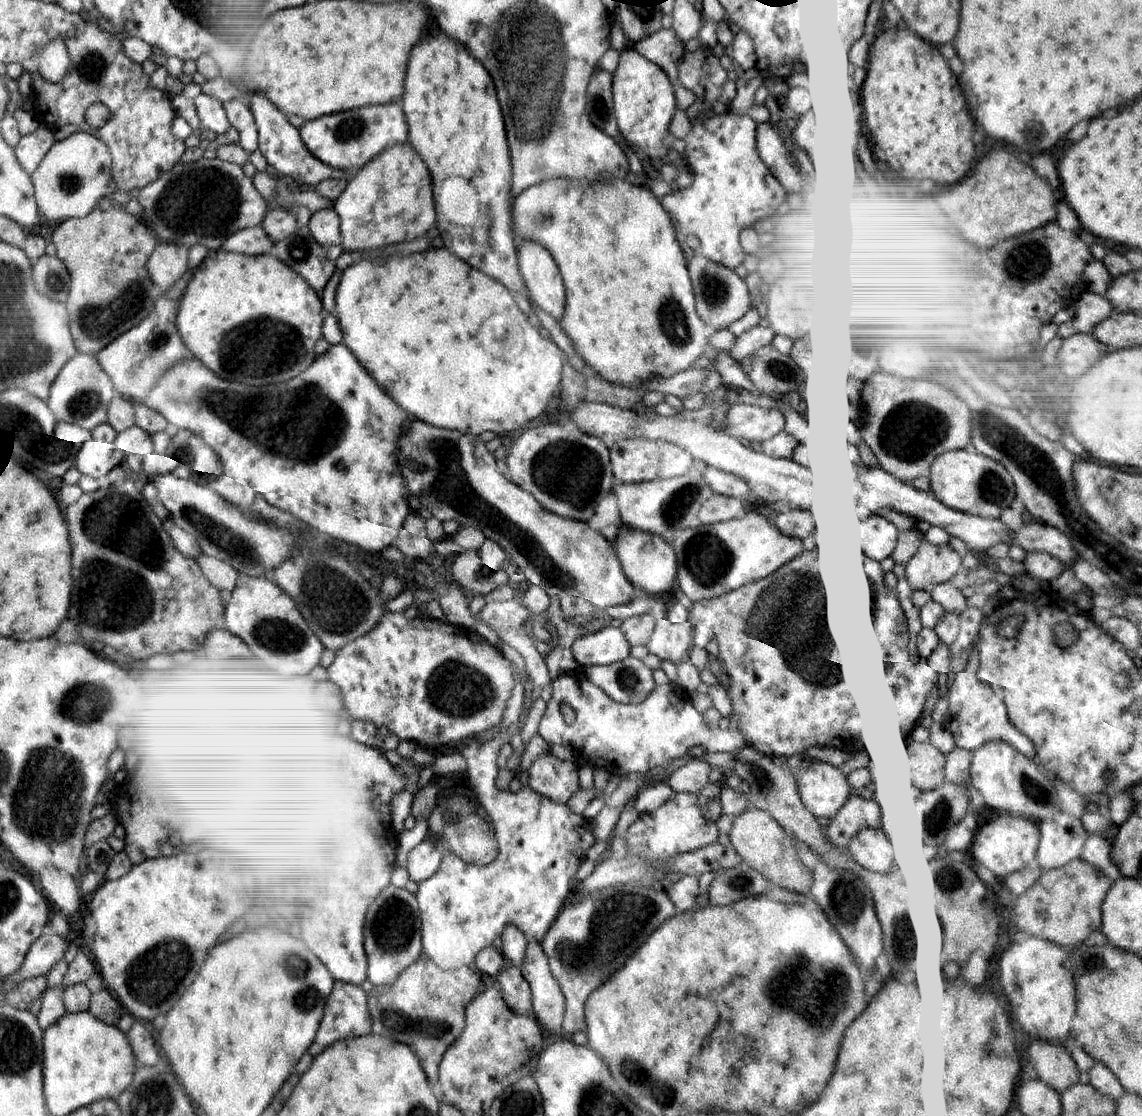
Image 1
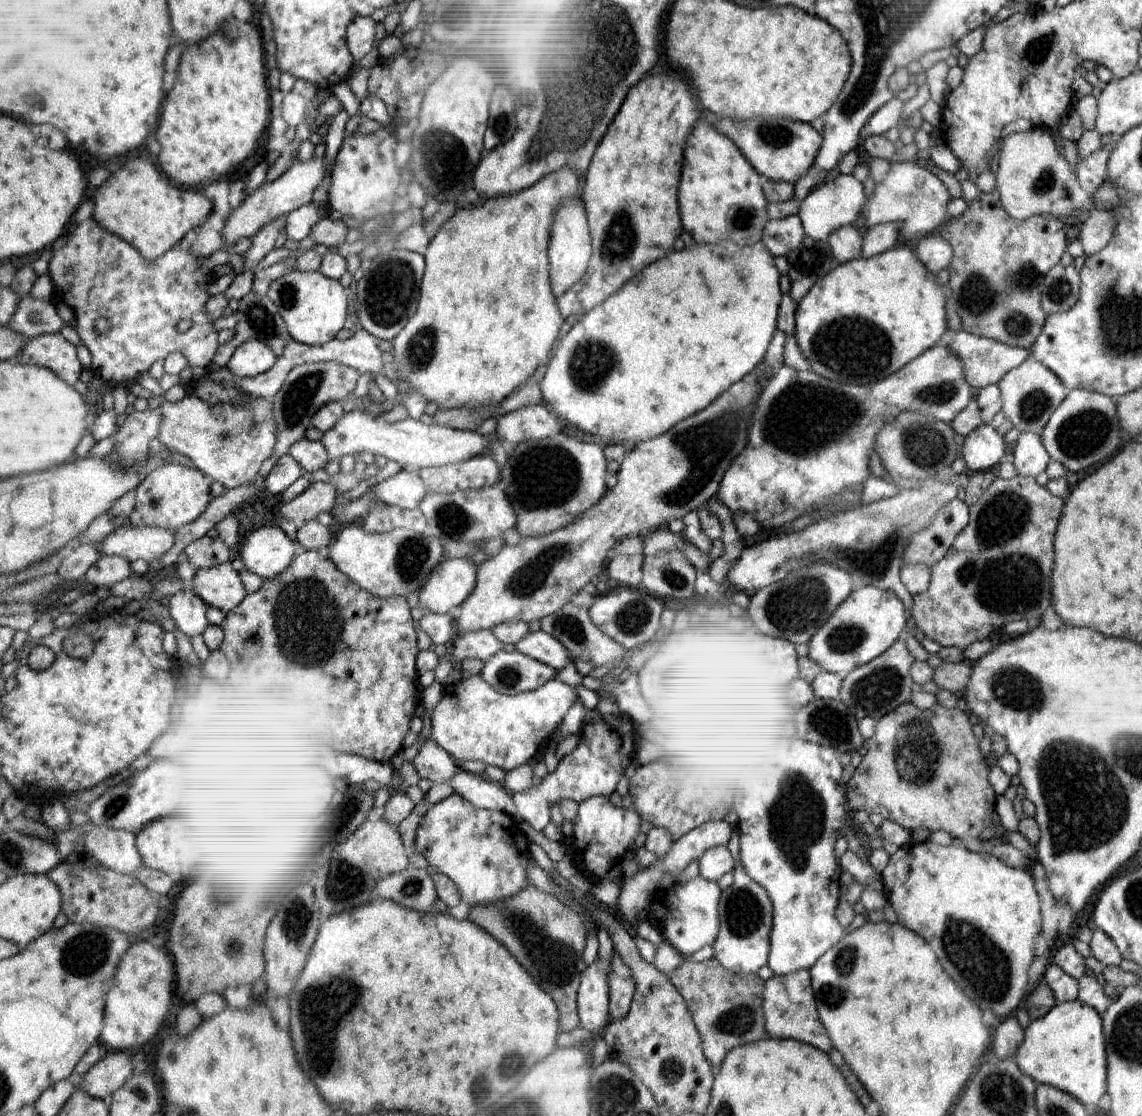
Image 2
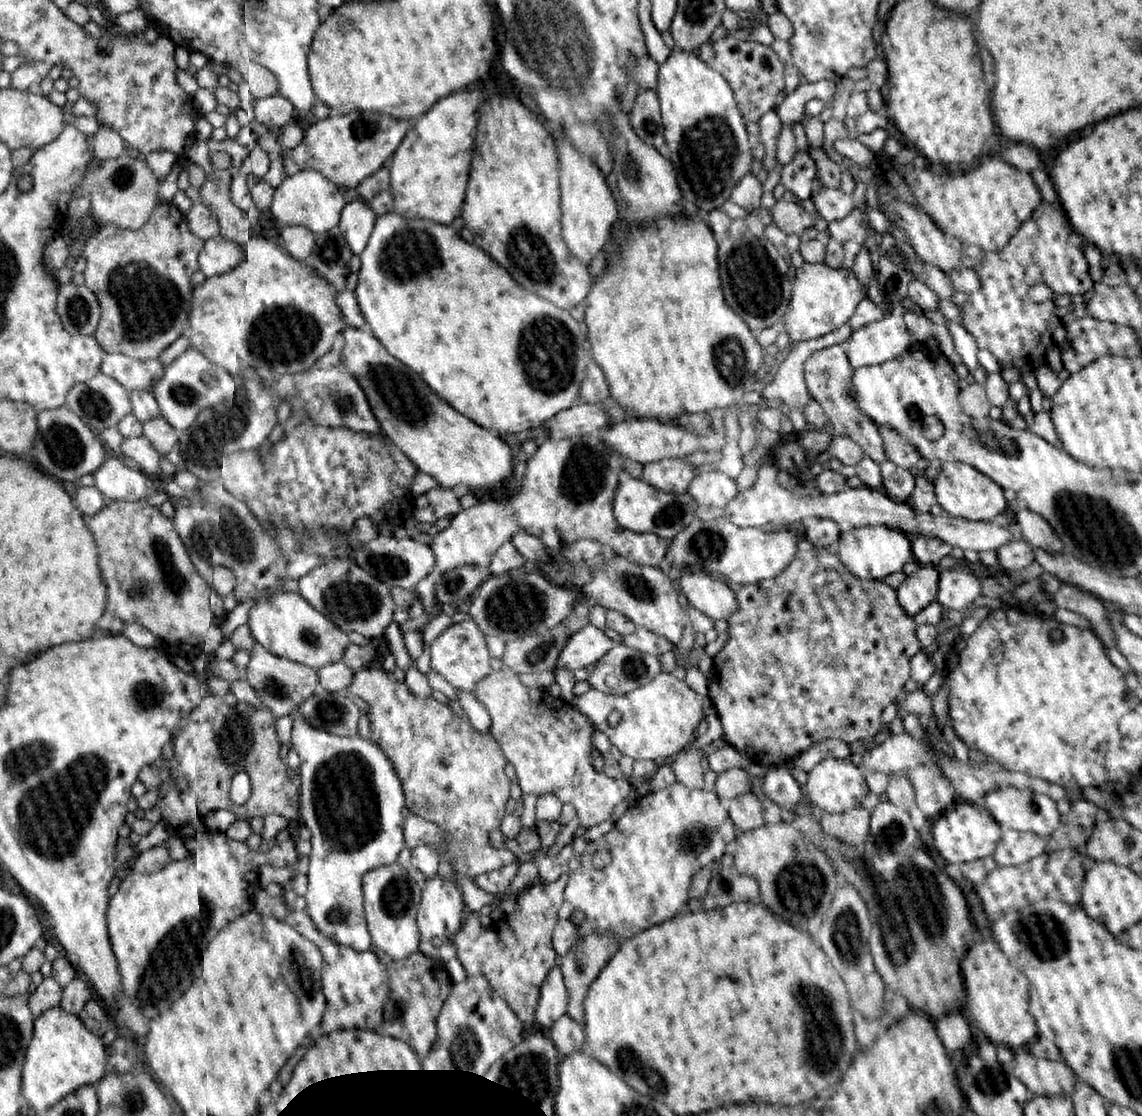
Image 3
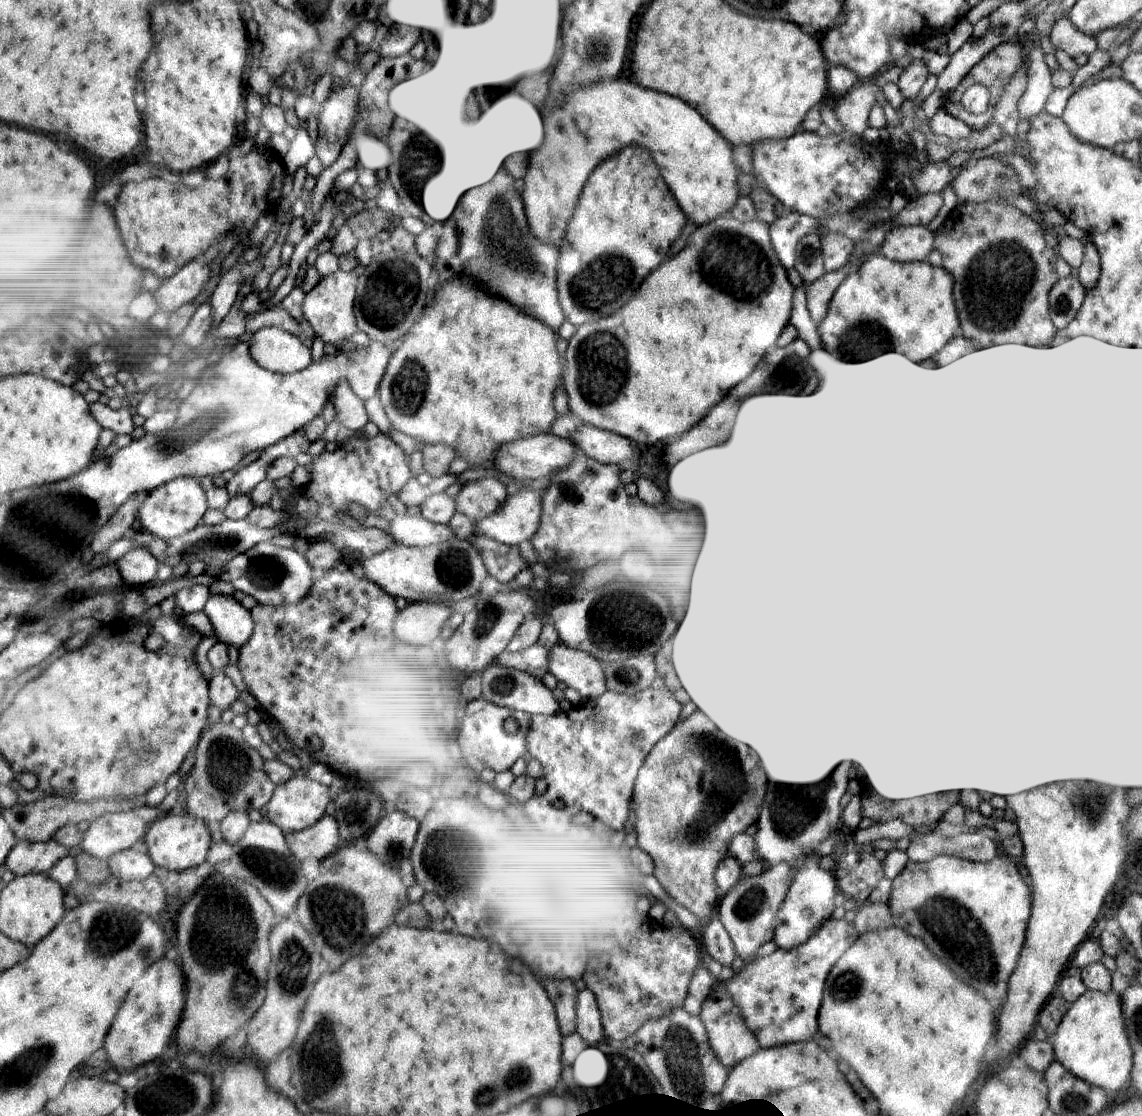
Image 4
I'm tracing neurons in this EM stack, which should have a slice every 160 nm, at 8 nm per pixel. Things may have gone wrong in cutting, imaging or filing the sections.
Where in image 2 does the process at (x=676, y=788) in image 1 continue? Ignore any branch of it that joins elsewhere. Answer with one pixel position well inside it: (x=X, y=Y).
(x=432, y=764)

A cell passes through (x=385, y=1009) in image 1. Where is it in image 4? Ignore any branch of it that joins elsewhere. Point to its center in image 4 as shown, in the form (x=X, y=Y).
(x=731, y=1041)

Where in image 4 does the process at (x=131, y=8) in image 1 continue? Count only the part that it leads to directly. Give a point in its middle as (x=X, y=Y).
(x=882, y=2)

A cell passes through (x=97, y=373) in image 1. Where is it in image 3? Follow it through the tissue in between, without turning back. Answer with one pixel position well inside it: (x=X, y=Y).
(x=101, y=403)

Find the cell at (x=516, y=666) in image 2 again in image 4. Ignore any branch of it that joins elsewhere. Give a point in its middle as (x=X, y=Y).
(x=508, y=688)

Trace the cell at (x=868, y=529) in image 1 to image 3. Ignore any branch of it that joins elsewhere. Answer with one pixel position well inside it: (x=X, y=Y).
(x=869, y=553)

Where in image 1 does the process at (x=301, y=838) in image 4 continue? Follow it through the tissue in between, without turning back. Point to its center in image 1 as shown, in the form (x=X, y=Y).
(x=872, y=849)

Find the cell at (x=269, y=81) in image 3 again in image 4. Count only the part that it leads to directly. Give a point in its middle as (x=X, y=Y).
(x=851, y=112)

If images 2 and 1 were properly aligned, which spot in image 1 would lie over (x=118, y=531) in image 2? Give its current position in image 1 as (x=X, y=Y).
(x=1025, y=525)

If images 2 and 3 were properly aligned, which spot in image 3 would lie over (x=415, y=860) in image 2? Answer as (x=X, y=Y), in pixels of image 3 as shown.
(x=726, y=849)

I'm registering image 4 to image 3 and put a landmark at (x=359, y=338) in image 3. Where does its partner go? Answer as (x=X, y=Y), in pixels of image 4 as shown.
(x=782, y=349)

